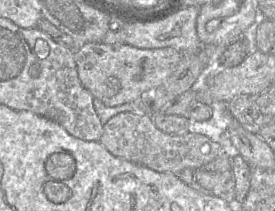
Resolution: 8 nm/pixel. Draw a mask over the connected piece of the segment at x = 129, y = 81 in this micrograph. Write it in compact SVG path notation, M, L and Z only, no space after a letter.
M91 42L74 49L81 84L94 98L109 107L135 102L144 92L161 86L181 58L182 53L171 47L142 49L127 44Z

